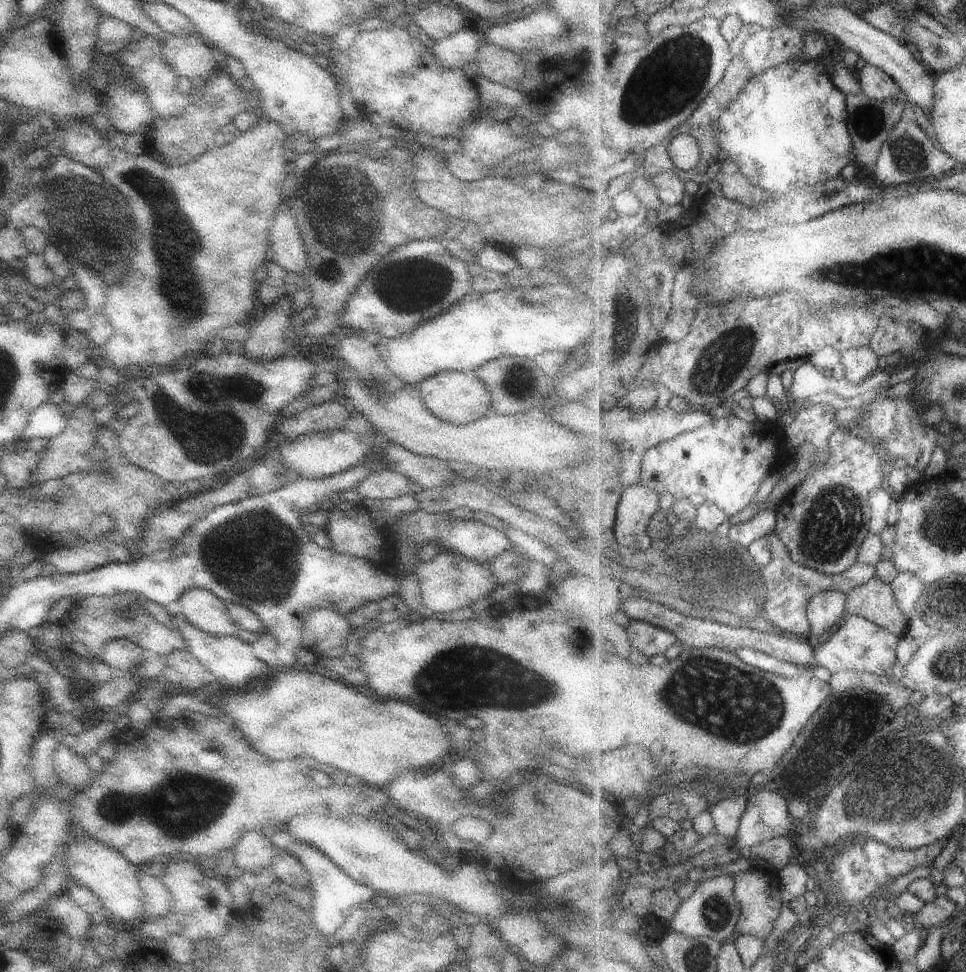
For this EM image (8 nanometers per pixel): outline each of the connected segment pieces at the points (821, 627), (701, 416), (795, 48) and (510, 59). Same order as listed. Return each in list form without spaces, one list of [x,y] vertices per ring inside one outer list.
[[[835,591],[816,594],[810,600],[808,614],[811,620],[811,636],[822,638],[825,634],[840,628],[843,618],[848,614],[846,610],[848,594]]]
[[[656,406],[652,410],[632,410],[632,408],[614,407],[612,410],[606,411],[606,428],[610,434],[610,442],[618,442],[622,444],[622,460],[624,460],[624,468],[620,472],[620,484],[622,490],[630,488],[632,485],[640,483],[640,476],[643,468],[643,458],[650,448],[658,446],[660,443],[672,440],[684,432],[702,428],[712,424],[714,418],[709,413],[709,410],[684,410],[678,412],[670,406]]]
[[[794,28],[762,30],[748,38],[739,58],[752,68],[753,76],[764,74],[783,65],[788,58],[800,56],[807,43],[806,35]]]
[[[486,43],[477,58],[479,72],[484,78],[510,88],[520,88],[526,74],[527,62],[515,52]]]

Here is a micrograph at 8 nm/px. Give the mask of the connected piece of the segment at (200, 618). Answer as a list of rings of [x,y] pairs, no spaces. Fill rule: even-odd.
[[[190,588],[180,596],[181,612],[192,626],[210,636],[237,636],[239,629],[218,596],[203,588]]]

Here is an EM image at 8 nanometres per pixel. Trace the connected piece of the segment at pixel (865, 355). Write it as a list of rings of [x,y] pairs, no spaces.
[[[871,346],[845,350],[841,355],[839,370],[854,386],[880,371],[881,356]]]

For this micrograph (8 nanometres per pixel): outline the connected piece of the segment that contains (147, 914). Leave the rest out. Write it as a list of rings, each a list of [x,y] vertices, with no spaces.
[[[141,869],[138,878],[140,879],[140,888],[142,888],[142,894],[144,894],[144,918],[141,922],[147,918],[160,917],[164,914],[168,914],[170,906],[172,906],[172,896],[168,892],[168,888],[164,886],[161,877],[150,875],[147,870]]]

